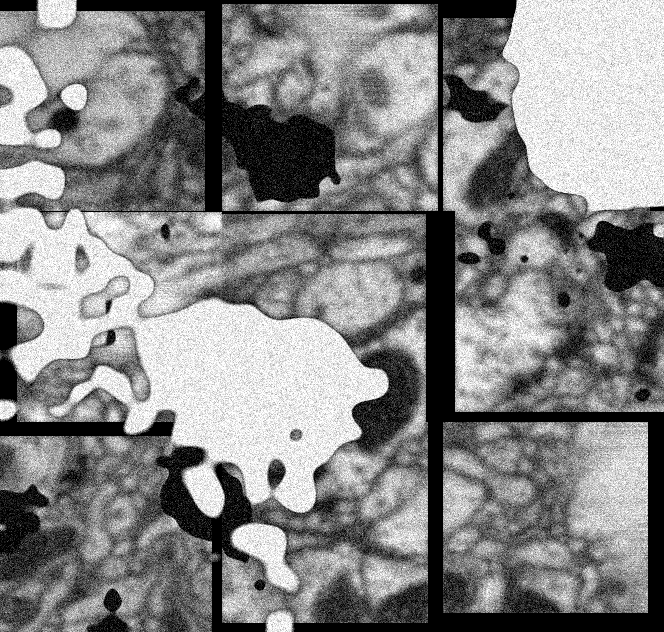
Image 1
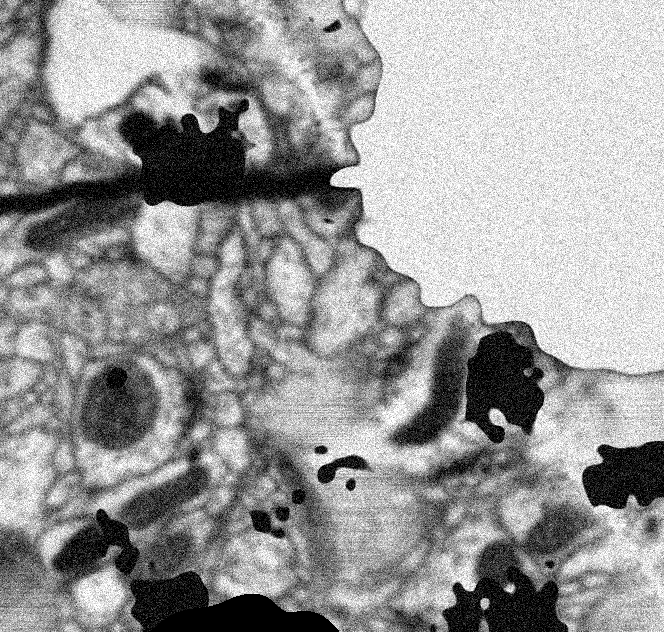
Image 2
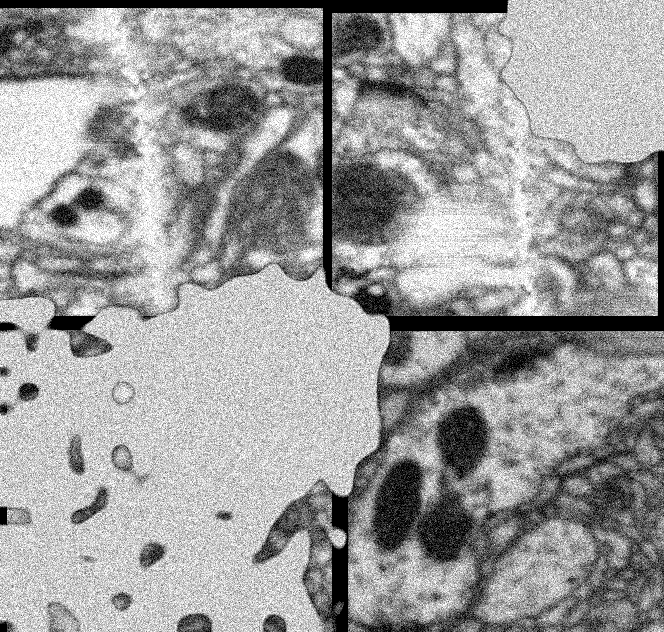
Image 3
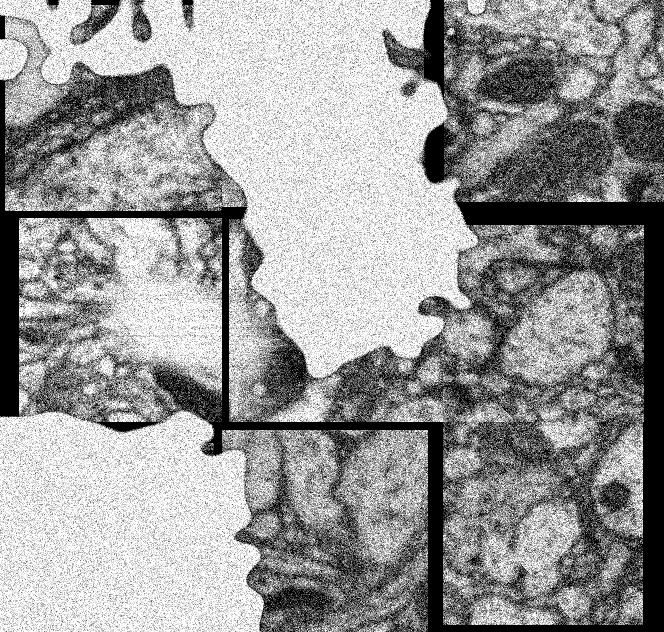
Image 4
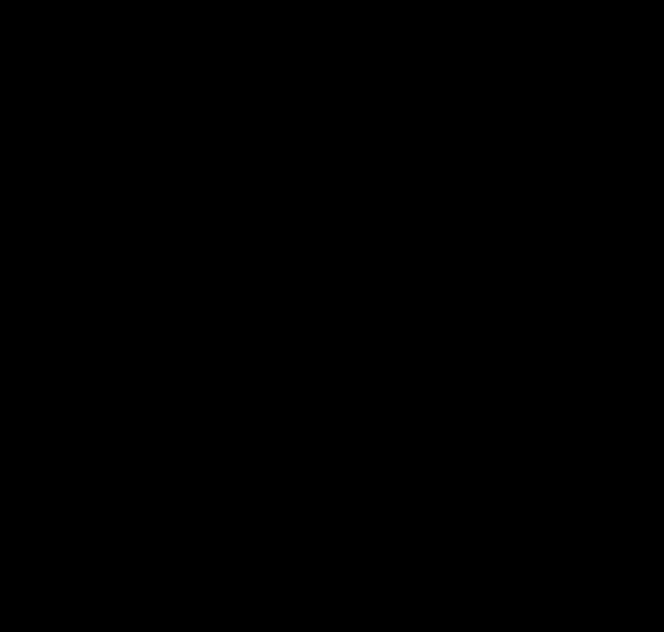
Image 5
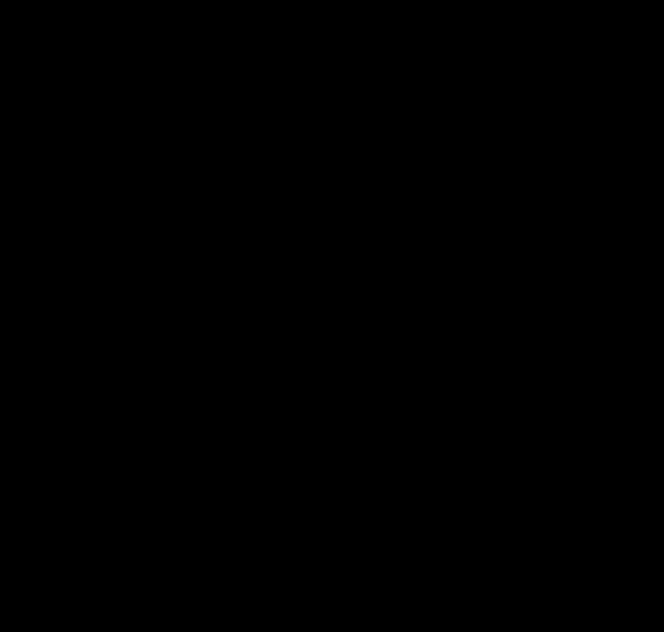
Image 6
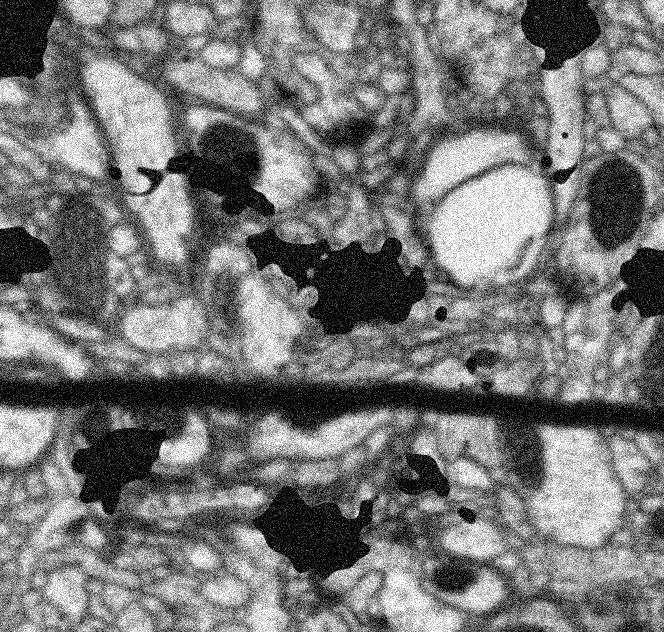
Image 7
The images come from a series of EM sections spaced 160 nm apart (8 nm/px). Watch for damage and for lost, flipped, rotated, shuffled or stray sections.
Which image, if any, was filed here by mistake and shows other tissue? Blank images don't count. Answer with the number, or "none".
none

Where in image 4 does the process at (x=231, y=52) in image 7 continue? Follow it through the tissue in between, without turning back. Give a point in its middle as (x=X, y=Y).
(x=578, y=83)

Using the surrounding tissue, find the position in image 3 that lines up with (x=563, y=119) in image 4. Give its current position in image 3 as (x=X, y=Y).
(x=273, y=151)

